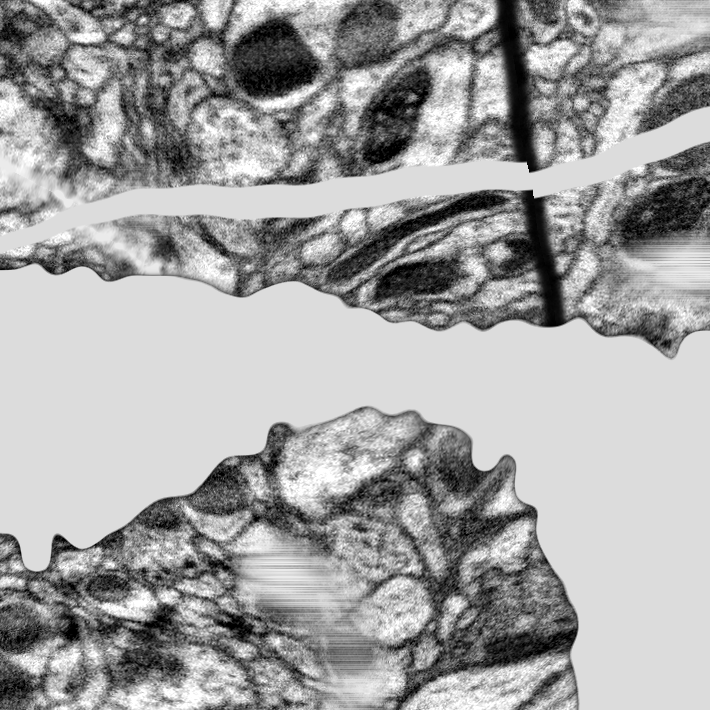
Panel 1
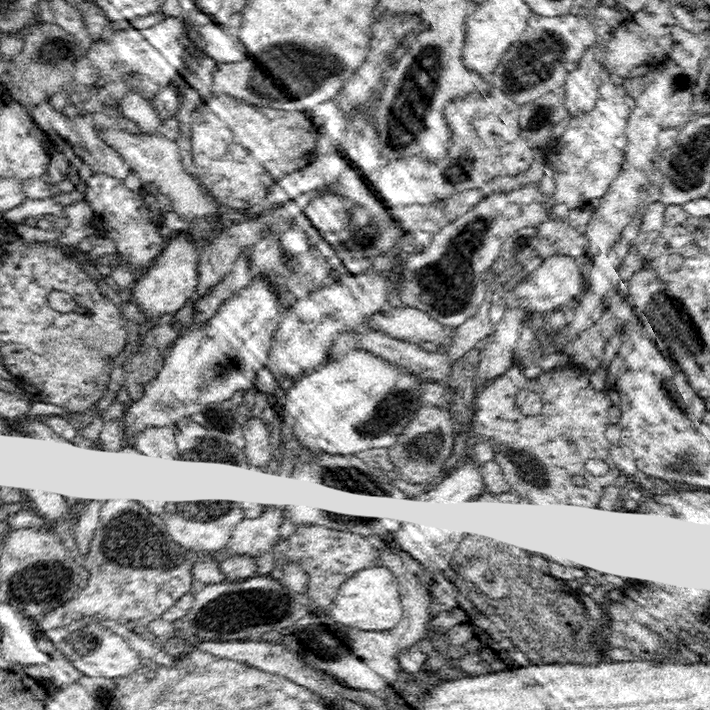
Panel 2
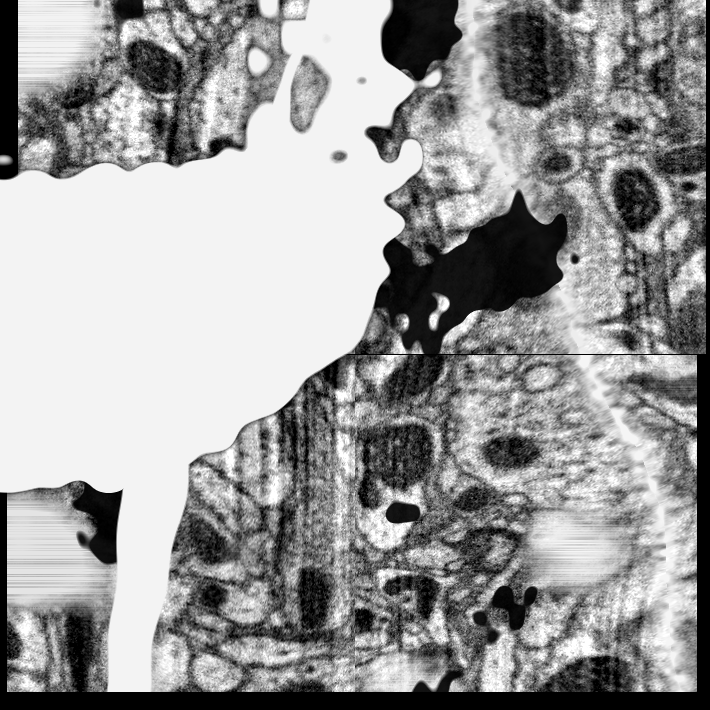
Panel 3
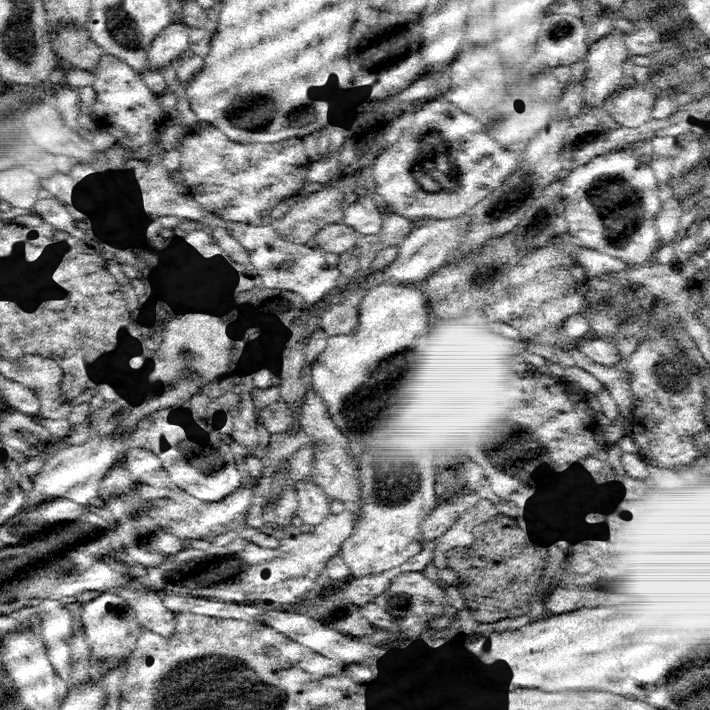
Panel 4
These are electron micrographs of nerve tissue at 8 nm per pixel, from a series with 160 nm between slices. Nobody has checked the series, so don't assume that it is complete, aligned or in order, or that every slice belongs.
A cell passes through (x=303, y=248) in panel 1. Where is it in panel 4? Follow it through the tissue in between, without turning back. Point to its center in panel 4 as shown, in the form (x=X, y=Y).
(x=337, y=239)

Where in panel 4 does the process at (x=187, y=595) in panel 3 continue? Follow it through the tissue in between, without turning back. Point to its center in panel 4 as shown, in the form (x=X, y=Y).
(x=111, y=626)

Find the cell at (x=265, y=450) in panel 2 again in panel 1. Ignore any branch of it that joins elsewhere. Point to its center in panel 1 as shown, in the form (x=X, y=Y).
(x=254, y=471)

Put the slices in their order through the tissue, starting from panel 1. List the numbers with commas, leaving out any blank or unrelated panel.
1, 2, 4, 3

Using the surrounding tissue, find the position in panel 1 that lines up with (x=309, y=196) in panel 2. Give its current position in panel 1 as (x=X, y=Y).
(x=305, y=242)

